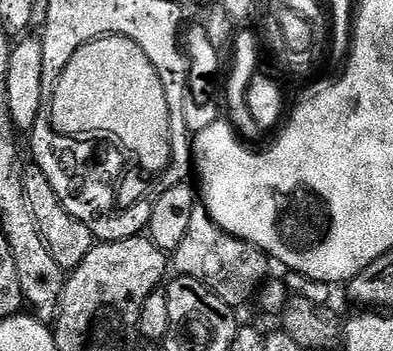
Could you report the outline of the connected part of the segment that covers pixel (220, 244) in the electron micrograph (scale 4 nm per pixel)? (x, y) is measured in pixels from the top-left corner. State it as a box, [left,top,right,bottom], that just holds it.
[173,203,269,307]

